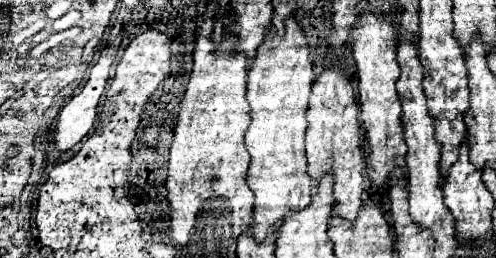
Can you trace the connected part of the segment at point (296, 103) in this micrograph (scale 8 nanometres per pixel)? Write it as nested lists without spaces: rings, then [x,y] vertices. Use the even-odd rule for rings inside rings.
[[[294,16],[286,18],[286,32],[278,36],[268,30],[262,48],[248,70],[248,104],[250,128],[246,130],[246,148],[252,156],[248,168],[248,186],[256,196],[252,236],[256,242],[264,240],[268,232],[278,232],[278,224],[290,212],[310,206],[312,178],[306,172],[304,132],[306,132],[306,104],[314,80],[314,66],[310,66],[310,46],[306,34]]]

